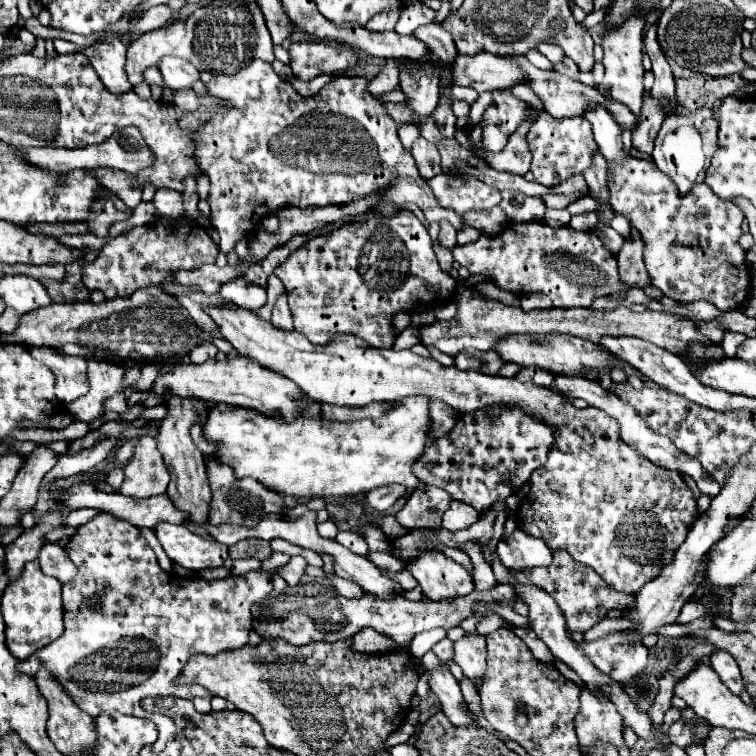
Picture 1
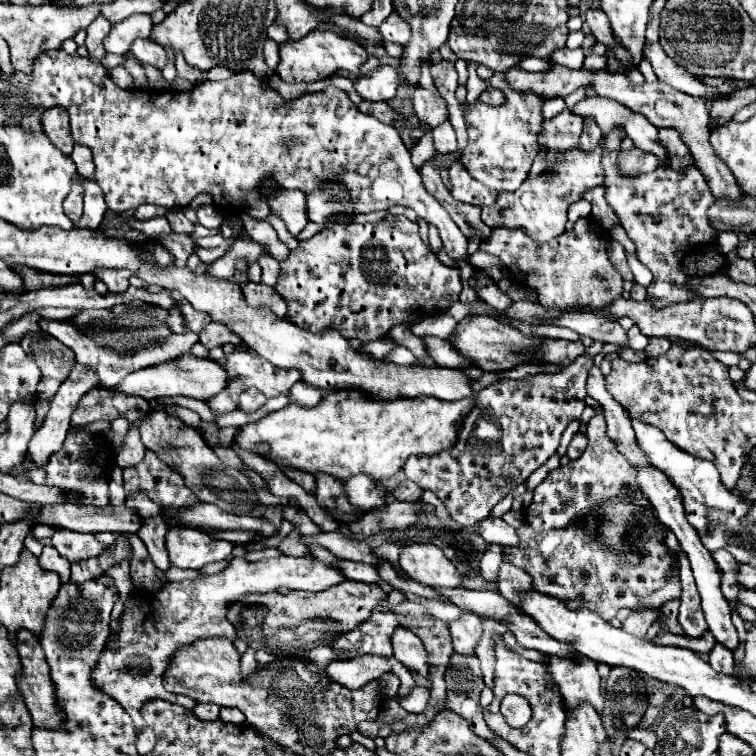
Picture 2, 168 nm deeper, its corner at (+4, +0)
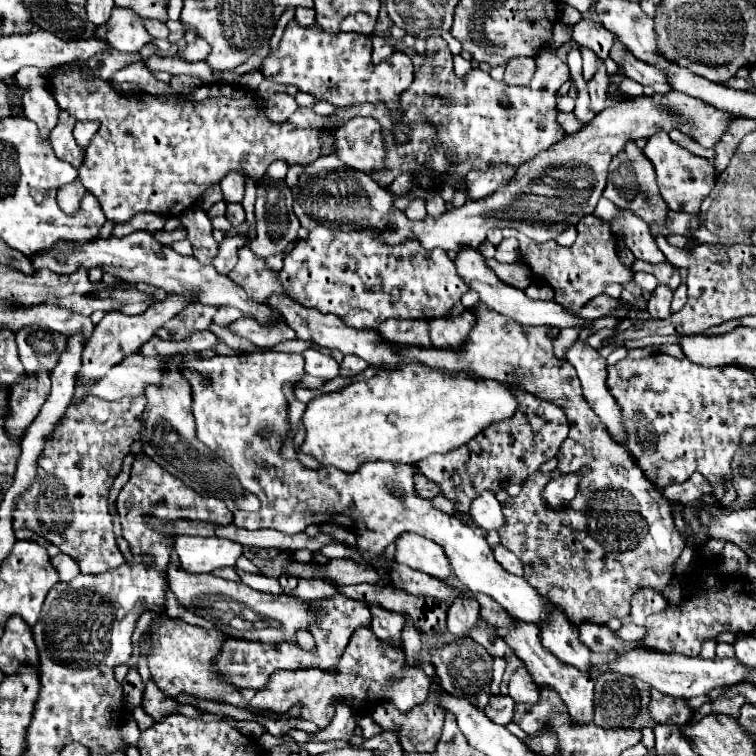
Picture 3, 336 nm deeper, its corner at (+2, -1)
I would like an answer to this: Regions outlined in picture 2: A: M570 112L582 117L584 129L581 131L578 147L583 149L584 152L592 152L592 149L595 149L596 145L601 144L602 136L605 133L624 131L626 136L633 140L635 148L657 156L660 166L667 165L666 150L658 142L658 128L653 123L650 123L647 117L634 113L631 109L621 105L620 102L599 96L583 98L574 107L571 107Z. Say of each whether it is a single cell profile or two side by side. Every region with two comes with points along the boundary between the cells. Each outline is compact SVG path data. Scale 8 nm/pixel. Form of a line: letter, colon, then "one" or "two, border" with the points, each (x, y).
A: two, border (582, 118), (590, 118), (604, 133)

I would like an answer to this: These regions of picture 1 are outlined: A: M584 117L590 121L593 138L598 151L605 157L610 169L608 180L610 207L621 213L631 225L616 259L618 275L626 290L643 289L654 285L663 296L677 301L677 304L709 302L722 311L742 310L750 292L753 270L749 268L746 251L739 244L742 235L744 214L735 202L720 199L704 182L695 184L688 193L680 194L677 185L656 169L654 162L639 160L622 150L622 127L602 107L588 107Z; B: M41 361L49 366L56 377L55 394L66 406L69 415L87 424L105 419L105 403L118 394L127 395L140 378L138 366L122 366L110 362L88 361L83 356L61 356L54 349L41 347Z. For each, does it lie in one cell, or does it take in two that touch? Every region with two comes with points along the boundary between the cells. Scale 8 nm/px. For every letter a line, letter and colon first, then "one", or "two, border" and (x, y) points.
A: two, border (631, 227), (640, 235), (644, 242), (643, 259), (652, 284)
B: two, border (89, 361), (86, 371), (88, 391), (84, 395), (72, 400), (66, 406)

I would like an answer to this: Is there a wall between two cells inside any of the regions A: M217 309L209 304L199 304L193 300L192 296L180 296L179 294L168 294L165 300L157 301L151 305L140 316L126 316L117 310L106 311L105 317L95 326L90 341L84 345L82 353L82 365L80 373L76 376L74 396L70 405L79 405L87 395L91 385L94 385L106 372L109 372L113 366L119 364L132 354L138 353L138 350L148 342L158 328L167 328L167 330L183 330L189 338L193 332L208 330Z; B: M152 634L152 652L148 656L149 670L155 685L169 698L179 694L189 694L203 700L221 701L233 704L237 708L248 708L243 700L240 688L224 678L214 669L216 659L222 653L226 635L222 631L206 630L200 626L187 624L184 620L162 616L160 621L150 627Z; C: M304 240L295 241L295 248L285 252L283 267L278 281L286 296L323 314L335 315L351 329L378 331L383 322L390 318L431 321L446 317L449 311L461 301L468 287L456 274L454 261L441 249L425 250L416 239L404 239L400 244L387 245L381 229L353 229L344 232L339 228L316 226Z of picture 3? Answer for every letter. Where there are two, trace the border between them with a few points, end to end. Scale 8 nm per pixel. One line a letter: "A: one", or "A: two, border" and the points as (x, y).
A: two, border (193, 300), (176, 314), (160, 327)
B: one
C: one

